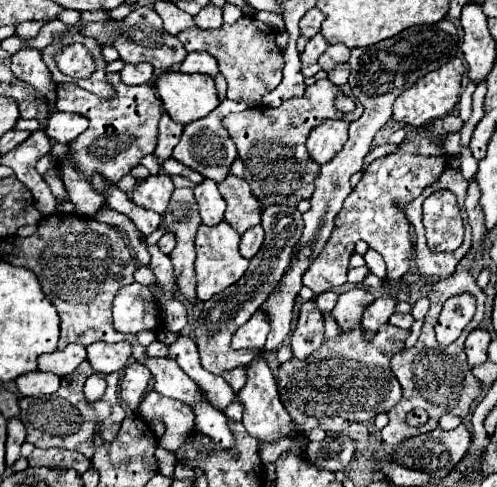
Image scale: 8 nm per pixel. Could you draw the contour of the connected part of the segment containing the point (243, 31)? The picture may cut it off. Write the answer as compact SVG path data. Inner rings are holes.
M243 16L235 24L223 24L215 30L187 28L179 36L187 52L207 52L217 58L219 70L227 80L227 98L233 100L253 100L259 102L267 92L281 84L281 70L285 66L283 52L275 44L275 34L259 20Z

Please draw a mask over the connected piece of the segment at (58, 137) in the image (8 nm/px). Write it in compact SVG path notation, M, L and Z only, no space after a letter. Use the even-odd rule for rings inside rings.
M55 112L51 114L47 122L47 136L59 144L69 144L73 142L81 132L85 132L89 126L85 116L79 114L67 114L67 112Z

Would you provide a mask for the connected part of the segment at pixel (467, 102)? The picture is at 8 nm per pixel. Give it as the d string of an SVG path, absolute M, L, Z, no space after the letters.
M467 82L467 86L465 86L465 90L463 90L463 94L461 94L461 100L459 100L459 118L463 120L463 122L467 122L469 120L469 116L471 116L471 96L473 96L473 92L475 92L475 82Z

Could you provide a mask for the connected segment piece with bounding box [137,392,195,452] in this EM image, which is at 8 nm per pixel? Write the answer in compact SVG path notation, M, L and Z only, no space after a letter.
M147 392L137 408L137 416L145 418L145 422L163 422L165 434L161 436L159 446L167 450L177 450L183 438L195 430L193 424L193 410L189 404L173 398L165 398L159 392Z

